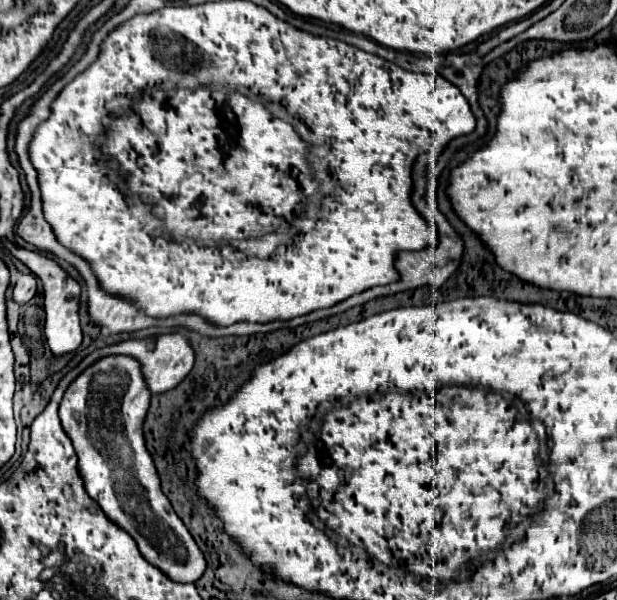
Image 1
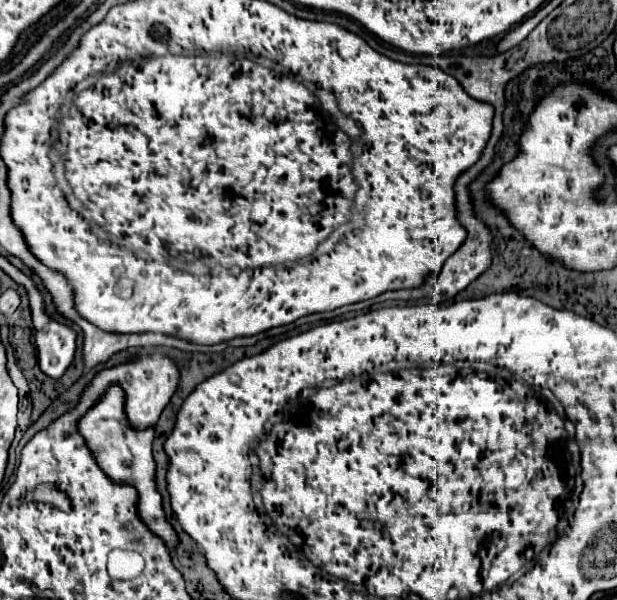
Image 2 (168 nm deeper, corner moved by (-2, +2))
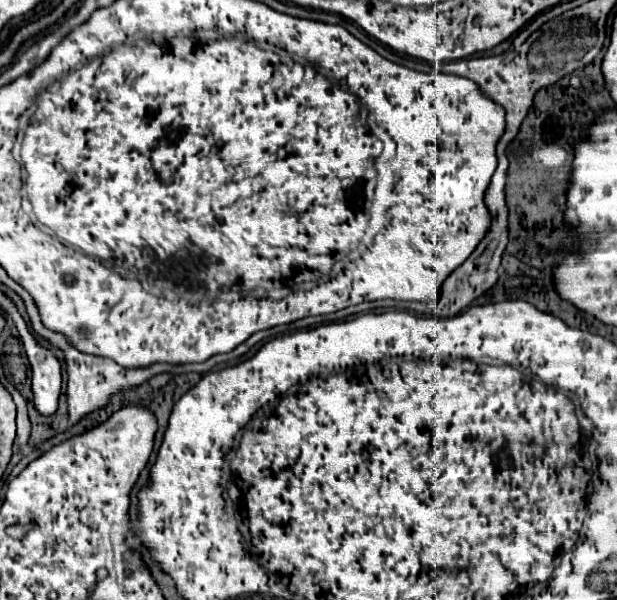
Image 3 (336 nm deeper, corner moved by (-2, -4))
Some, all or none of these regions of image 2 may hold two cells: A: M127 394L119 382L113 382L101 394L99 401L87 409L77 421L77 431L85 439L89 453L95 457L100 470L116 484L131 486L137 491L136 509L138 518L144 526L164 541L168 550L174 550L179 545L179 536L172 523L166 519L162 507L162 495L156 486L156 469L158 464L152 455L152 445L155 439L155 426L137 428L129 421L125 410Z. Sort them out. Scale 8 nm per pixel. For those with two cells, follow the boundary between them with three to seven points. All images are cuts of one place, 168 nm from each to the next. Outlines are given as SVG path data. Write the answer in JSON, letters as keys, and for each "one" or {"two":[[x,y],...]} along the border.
{"A":"one"}

